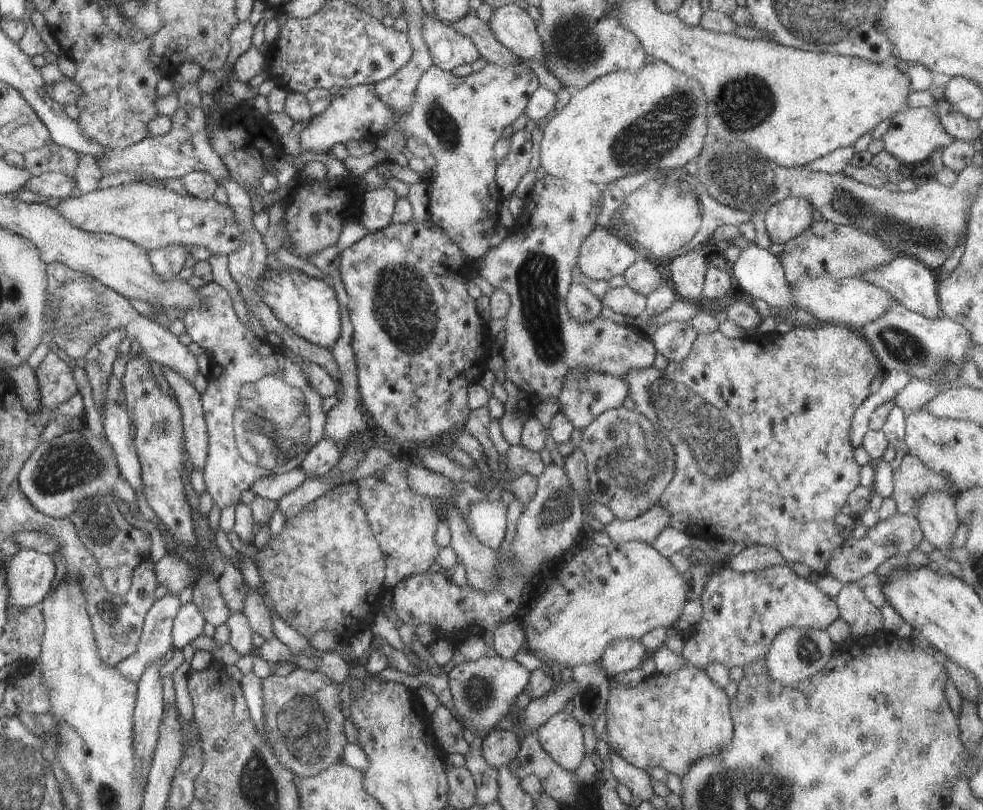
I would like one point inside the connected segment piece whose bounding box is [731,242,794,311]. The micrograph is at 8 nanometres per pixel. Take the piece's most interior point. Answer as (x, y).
(759, 272)

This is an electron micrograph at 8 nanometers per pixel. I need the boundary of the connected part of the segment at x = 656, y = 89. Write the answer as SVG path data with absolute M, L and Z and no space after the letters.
M656 59L653 64L646 64L634 74L626 71L612 72L594 80L585 88L573 88L570 90L570 102L546 124L545 135L542 136L540 144L540 166L542 166L546 174L564 180L573 186L582 186L585 182L590 182L602 187L603 185L610 184L610 182L614 182L614 180L620 180L620 178L624 178L628 174L632 176L632 174L642 172L643 170L651 170L656 173L658 171L663 172L665 170L668 172L676 168L683 168L687 162L695 161L700 155L708 136L707 129L706 94L704 94L702 86L694 78L689 78L686 74L671 68L666 62Z

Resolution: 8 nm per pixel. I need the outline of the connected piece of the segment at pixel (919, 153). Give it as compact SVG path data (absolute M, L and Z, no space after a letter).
M907 107L891 119L892 122L890 122L890 126L888 126L888 130L881 137L881 140L884 142L885 152L892 154L904 166L916 166L918 163L925 165L925 160L930 159L936 148L943 148L952 144L953 138L946 133L946 130L942 128L942 122L929 108Z

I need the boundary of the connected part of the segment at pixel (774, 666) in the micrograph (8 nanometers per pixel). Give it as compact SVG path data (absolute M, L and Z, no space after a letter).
M786 628L772 642L770 651L765 658L766 672L772 680L782 684L782 688L792 688L822 672L829 664L836 645L831 641L826 630L810 630Z

